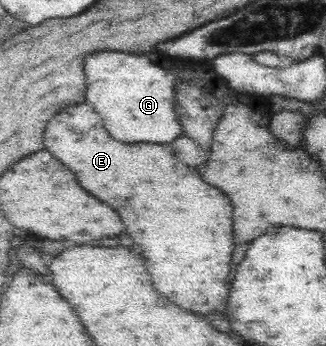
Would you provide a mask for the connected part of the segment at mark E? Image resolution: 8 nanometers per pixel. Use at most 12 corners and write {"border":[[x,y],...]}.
{"border":[[88,102],[44,146],[120,212],[160,294],[226,316],[232,204]]}

